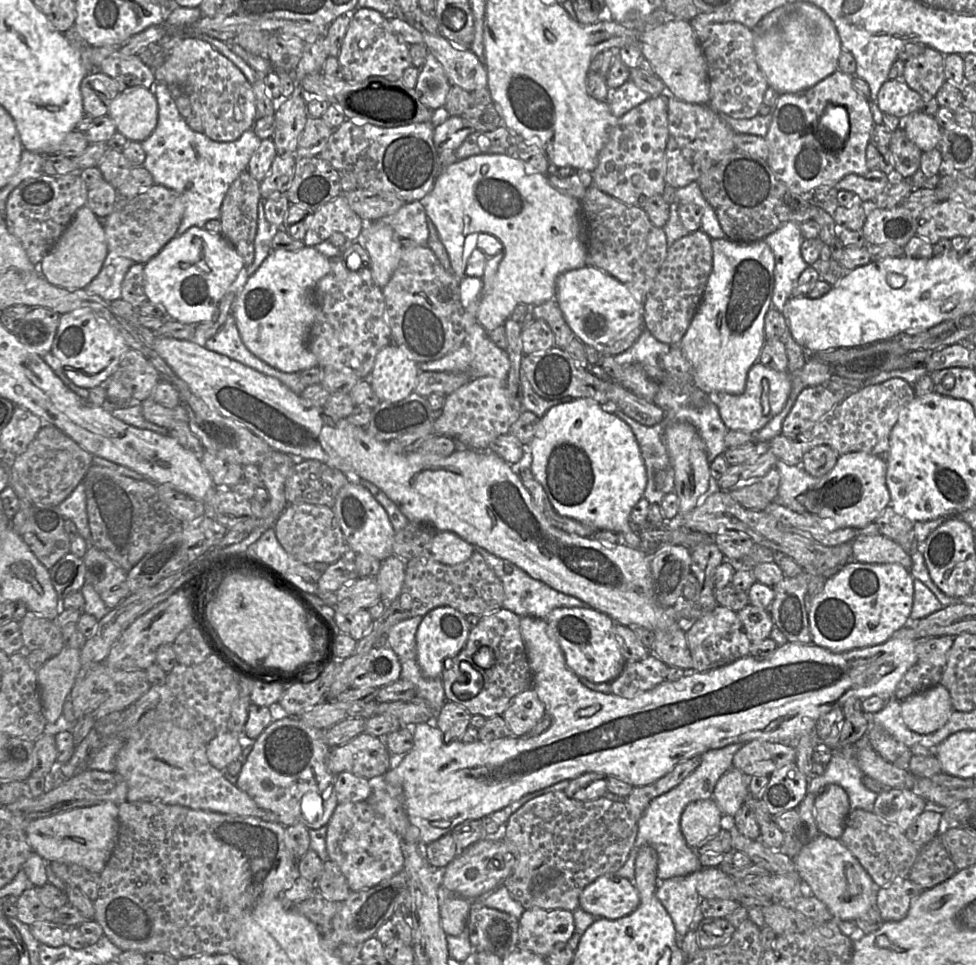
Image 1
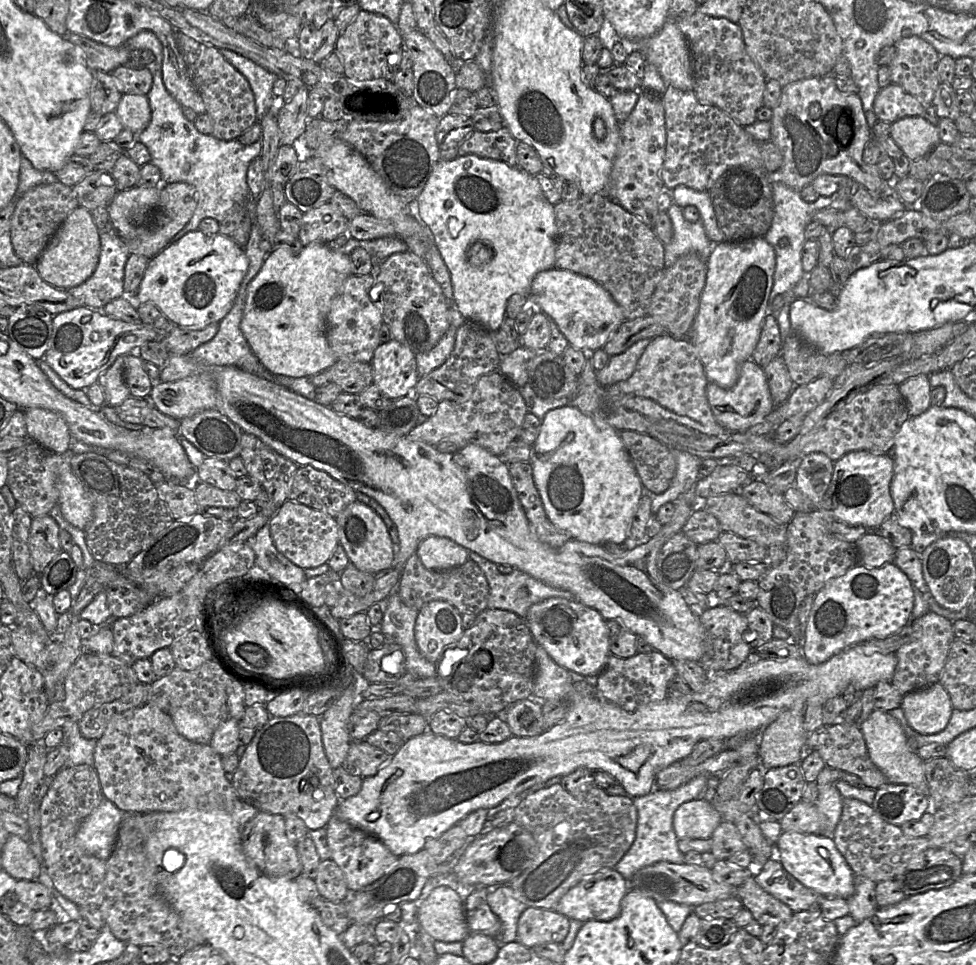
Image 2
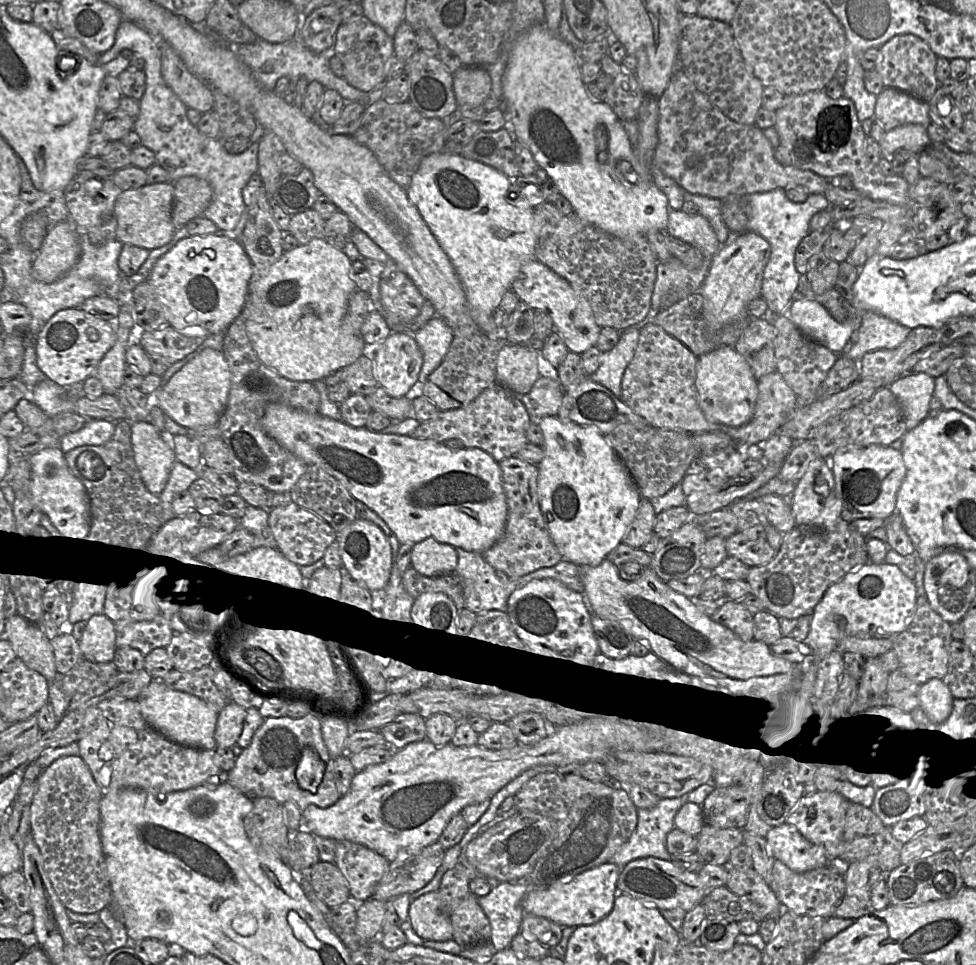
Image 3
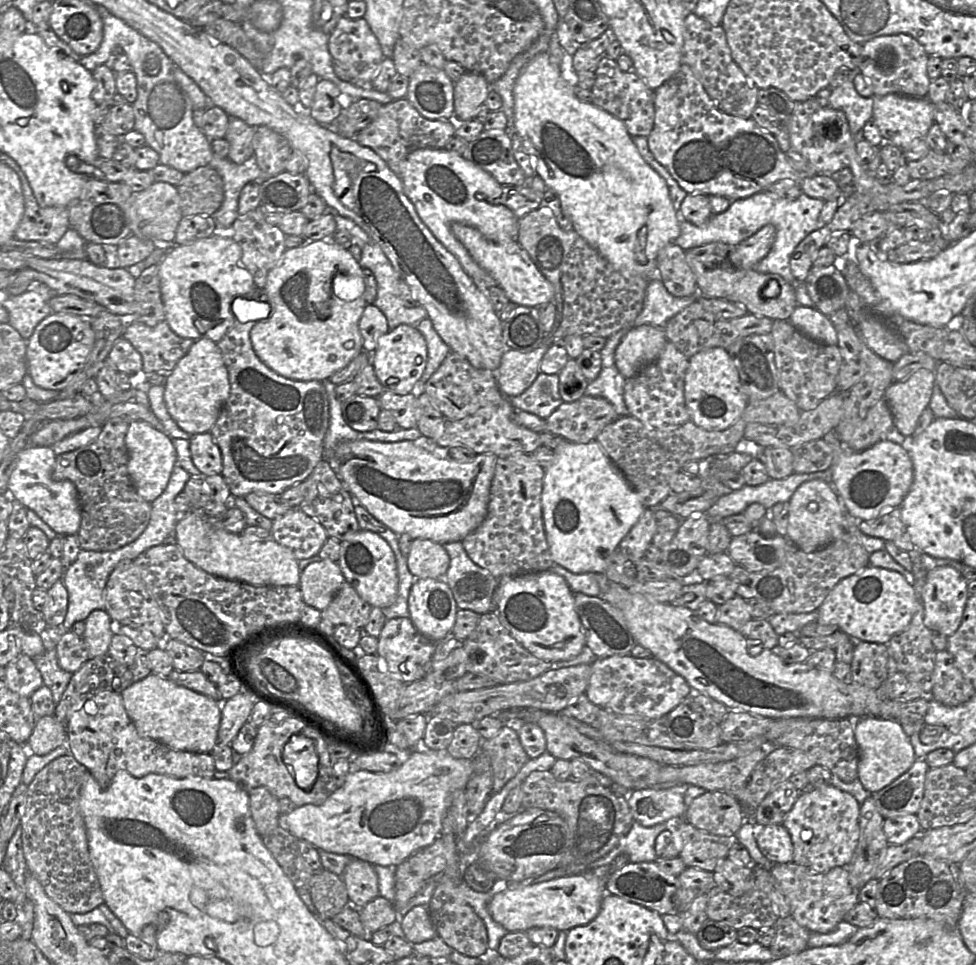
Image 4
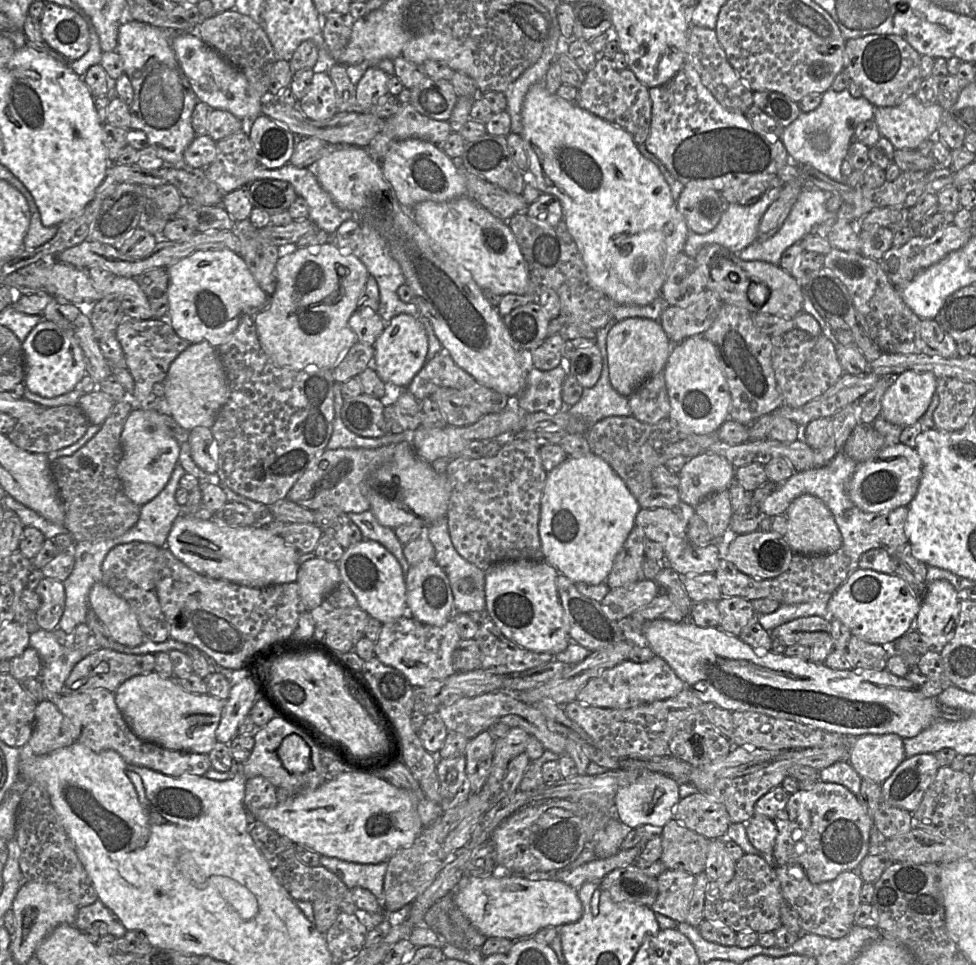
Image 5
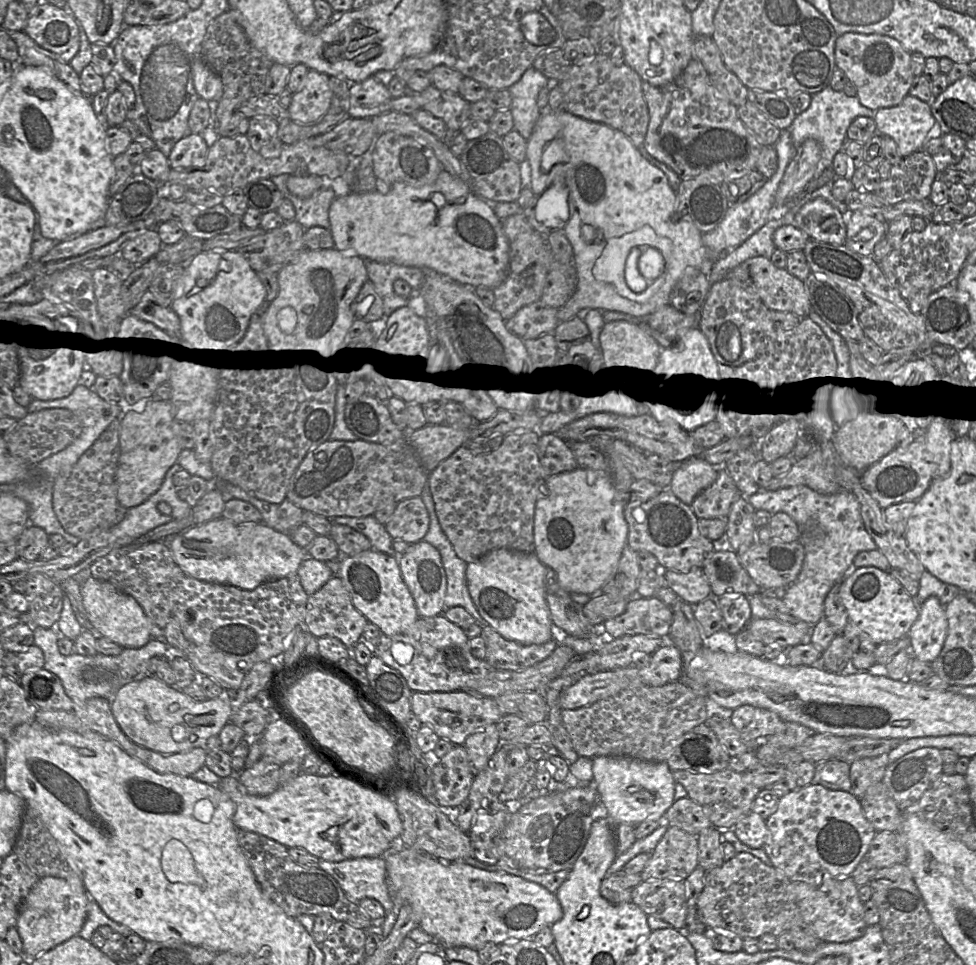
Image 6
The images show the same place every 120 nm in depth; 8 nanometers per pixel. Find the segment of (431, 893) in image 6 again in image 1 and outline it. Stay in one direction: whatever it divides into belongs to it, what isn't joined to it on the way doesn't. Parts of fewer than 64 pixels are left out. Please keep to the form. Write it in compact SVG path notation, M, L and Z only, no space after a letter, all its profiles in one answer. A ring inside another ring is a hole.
M616 873L603 874L579 896L579 907L596 918L618 919L633 912L640 897L634 883Z

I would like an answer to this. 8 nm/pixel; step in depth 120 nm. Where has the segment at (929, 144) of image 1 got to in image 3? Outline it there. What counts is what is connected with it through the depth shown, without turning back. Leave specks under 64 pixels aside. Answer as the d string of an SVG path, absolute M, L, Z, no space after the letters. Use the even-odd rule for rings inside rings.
M905 124L885 133L880 141L883 158L890 156L897 149L907 149L920 153L931 143L927 129L920 124Z

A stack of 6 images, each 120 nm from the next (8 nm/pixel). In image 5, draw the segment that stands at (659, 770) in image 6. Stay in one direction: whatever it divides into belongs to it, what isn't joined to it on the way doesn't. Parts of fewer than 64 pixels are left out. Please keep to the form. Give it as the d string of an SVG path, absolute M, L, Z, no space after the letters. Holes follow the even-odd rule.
M641 770L637 778L621 786L615 796L614 815L629 829L645 825L662 828L673 818L673 812L680 801L679 784L660 772Z

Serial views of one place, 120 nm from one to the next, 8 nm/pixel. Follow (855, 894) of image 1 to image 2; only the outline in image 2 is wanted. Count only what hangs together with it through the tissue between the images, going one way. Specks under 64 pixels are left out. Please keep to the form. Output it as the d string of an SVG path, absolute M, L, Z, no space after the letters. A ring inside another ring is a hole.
M784 831L775 843L775 853L787 872L820 895L848 899L853 894L855 874L832 837Z

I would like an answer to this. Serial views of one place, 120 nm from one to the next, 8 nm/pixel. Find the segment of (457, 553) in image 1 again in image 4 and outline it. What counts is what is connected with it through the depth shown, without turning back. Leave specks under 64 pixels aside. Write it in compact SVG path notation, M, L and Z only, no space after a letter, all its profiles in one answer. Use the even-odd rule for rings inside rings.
M417 538L411 543L407 565L415 579L443 579L450 565L450 557L442 544Z

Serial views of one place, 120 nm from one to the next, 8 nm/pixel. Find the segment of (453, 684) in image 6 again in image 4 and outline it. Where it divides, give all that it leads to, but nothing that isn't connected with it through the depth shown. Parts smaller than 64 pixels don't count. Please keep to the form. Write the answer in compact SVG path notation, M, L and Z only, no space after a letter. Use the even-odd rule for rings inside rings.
M409 617L387 620L378 638L377 655L385 659L390 675L411 683L420 680L429 672L429 662L435 652L437 642L421 634Z

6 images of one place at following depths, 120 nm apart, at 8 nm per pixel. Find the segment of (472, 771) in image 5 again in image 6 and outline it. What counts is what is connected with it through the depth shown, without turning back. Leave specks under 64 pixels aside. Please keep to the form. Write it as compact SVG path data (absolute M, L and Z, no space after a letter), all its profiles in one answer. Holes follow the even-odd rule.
M497 723L487 725L467 737L463 746L475 771L475 776L485 768L501 744Z

